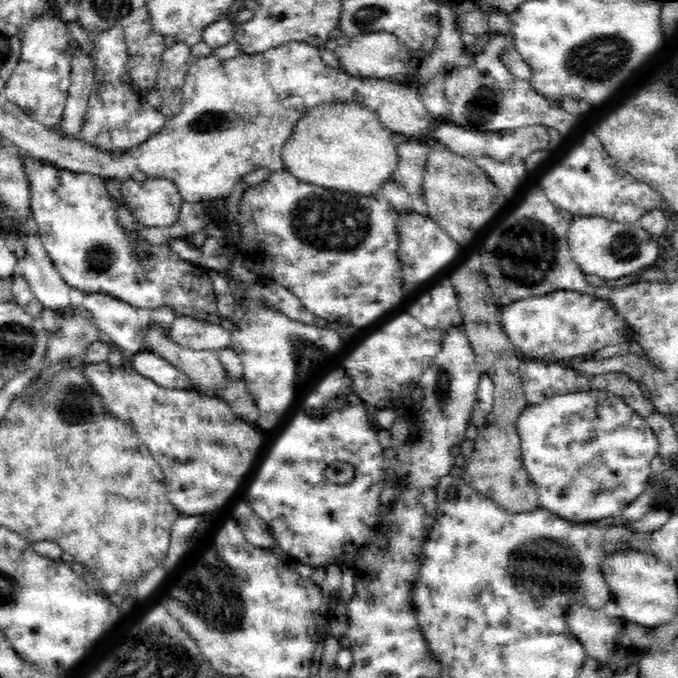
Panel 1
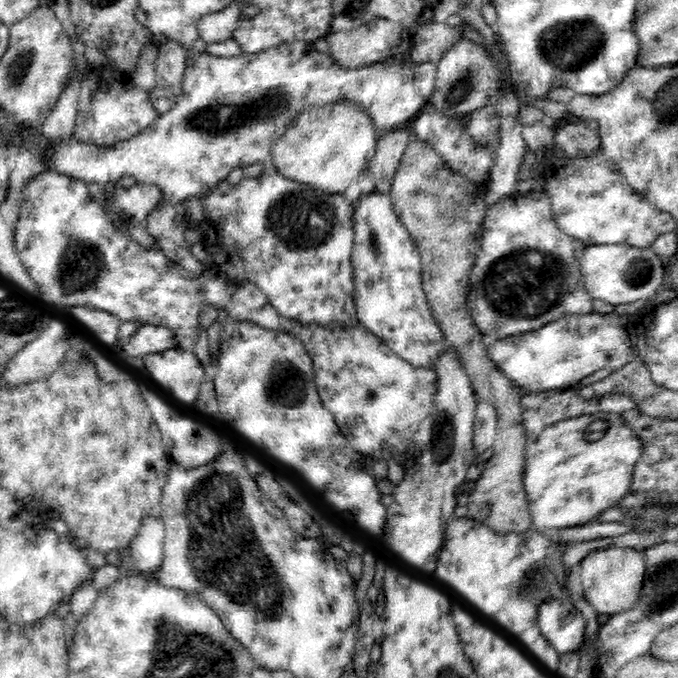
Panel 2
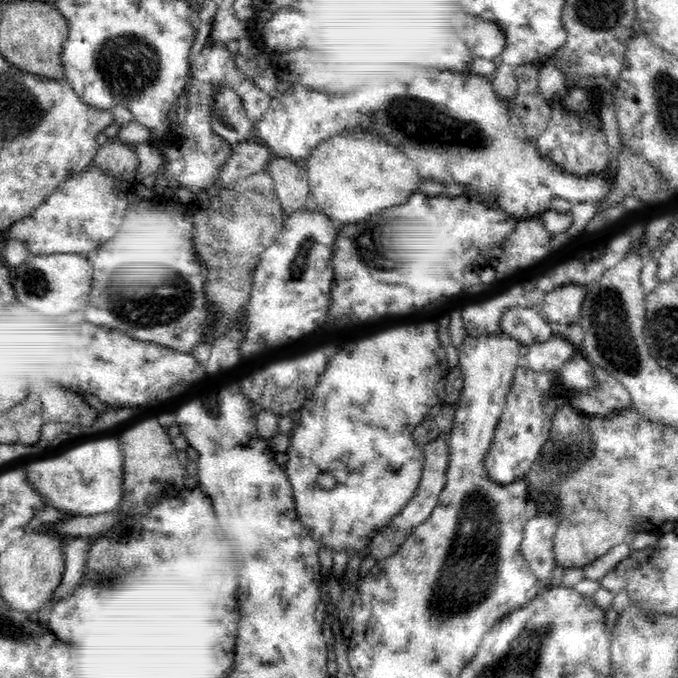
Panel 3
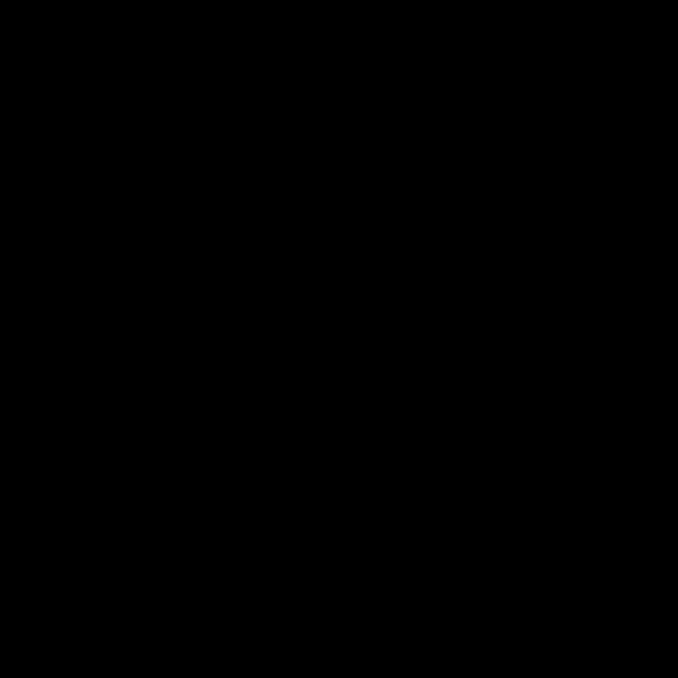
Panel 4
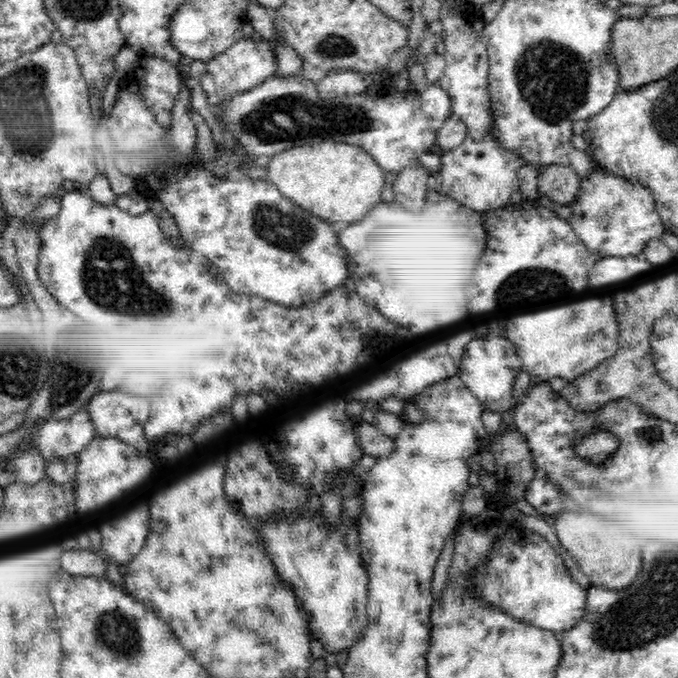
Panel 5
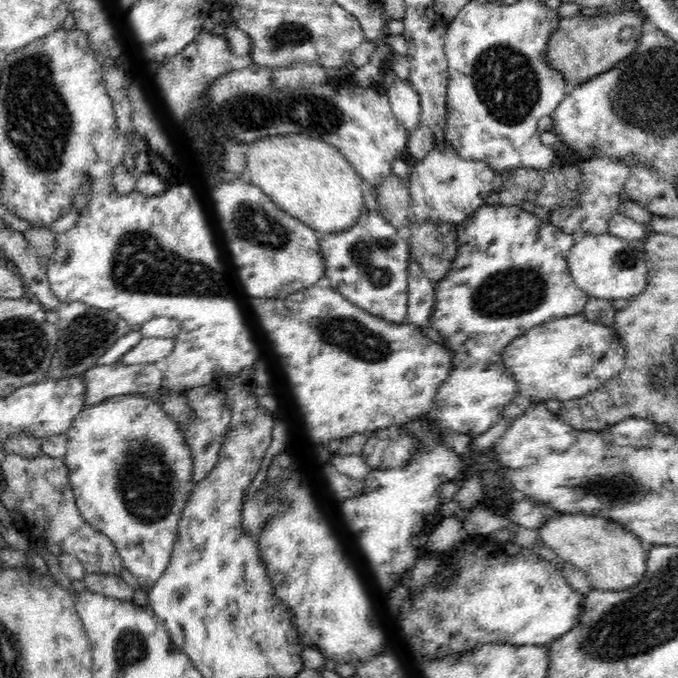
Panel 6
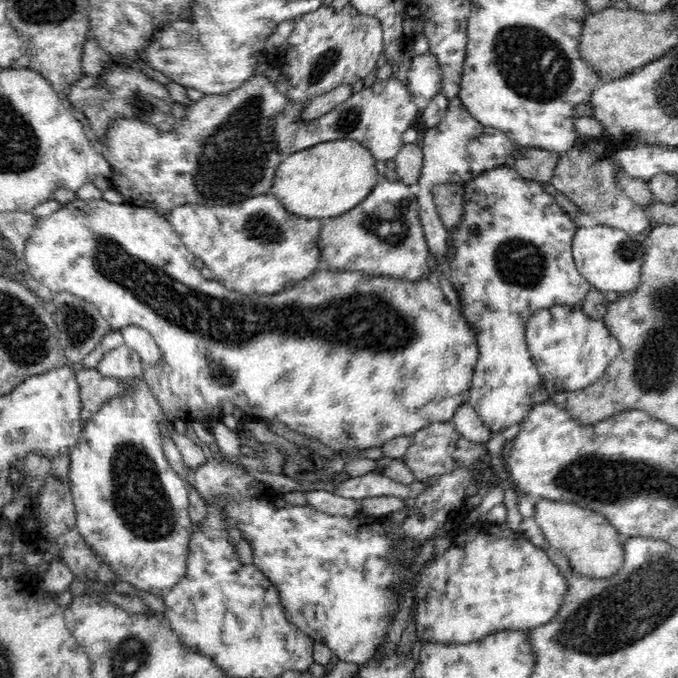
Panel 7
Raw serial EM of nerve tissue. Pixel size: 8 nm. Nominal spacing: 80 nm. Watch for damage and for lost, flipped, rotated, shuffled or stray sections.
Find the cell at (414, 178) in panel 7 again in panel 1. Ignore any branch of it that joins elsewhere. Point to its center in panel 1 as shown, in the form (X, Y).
(409, 175)

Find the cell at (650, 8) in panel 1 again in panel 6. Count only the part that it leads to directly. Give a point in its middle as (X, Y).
(500, 81)

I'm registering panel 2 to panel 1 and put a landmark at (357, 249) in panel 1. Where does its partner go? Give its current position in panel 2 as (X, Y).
(327, 244)

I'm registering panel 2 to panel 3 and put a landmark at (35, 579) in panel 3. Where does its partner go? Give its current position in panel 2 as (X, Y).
(596, 580)

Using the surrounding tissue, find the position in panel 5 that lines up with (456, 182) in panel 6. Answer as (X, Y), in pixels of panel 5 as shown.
(482, 175)

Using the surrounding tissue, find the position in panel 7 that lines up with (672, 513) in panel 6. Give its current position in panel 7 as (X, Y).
(658, 505)

